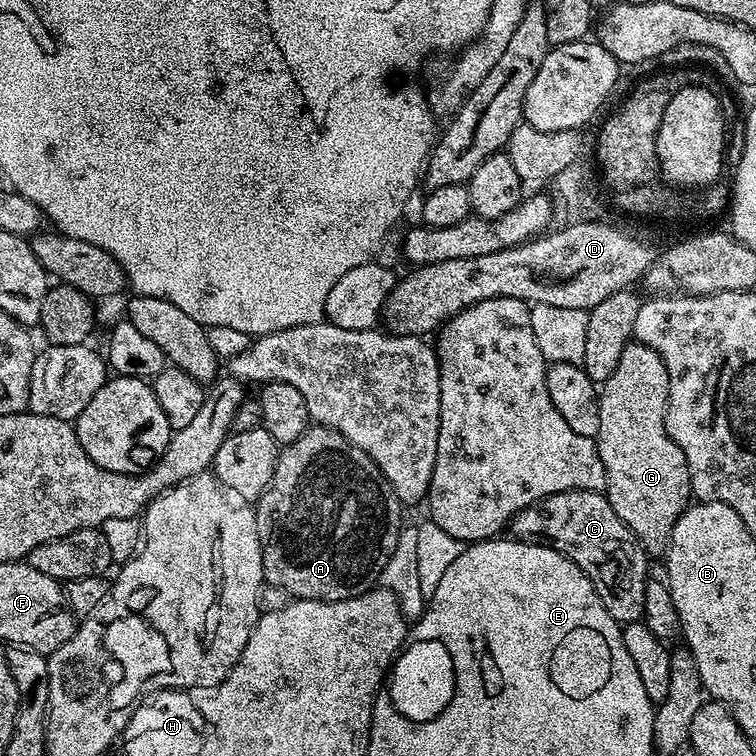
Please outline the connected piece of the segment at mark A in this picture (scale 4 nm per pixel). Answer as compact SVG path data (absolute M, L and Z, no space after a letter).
M309 427L308 431L302 433L297 440L285 444L279 449L274 474L270 478L268 489L260 495L260 499L254 508L256 525L260 527L260 539L264 546L262 558L264 559L265 581L273 588L286 590L289 598L297 600L349 600L355 596L360 596L363 592L369 591L381 579L384 567L388 564L392 551L396 549L396 543L400 541L402 527L400 508L402 509L401 501L396 499L396 495L393 494L391 488L382 487L381 477L367 455L352 447L352 444L343 434L335 432L332 428Z

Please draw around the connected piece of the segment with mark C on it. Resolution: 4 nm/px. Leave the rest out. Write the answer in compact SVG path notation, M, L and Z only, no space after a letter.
M571 488L568 492L545 496L538 506L523 508L512 517L510 532L513 537L522 540L547 542L551 547L561 549L569 560L588 573L597 592L608 599L608 613L621 625L643 617L644 595L650 579L650 556L638 543L631 527L618 518L603 491Z

